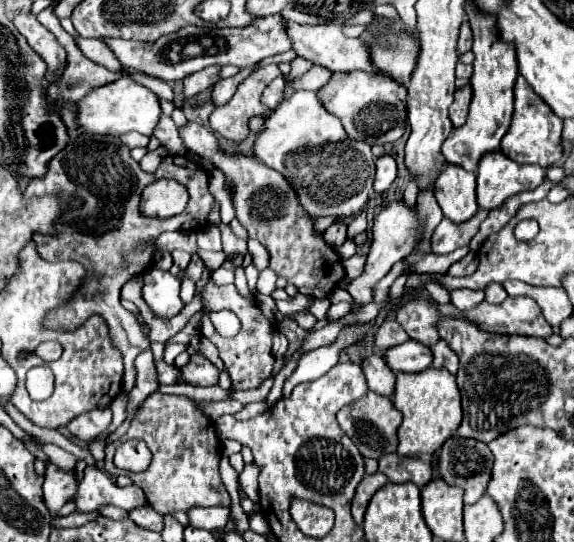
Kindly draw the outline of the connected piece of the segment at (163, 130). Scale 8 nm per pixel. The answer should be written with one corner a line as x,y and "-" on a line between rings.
161,116
159,120
159,126
155,128
153,136
161,142
161,146
165,146
171,154
185,154
187,148
185,144
181,142
181,136
179,136
179,130
177,126
173,124
173,120
169,116

